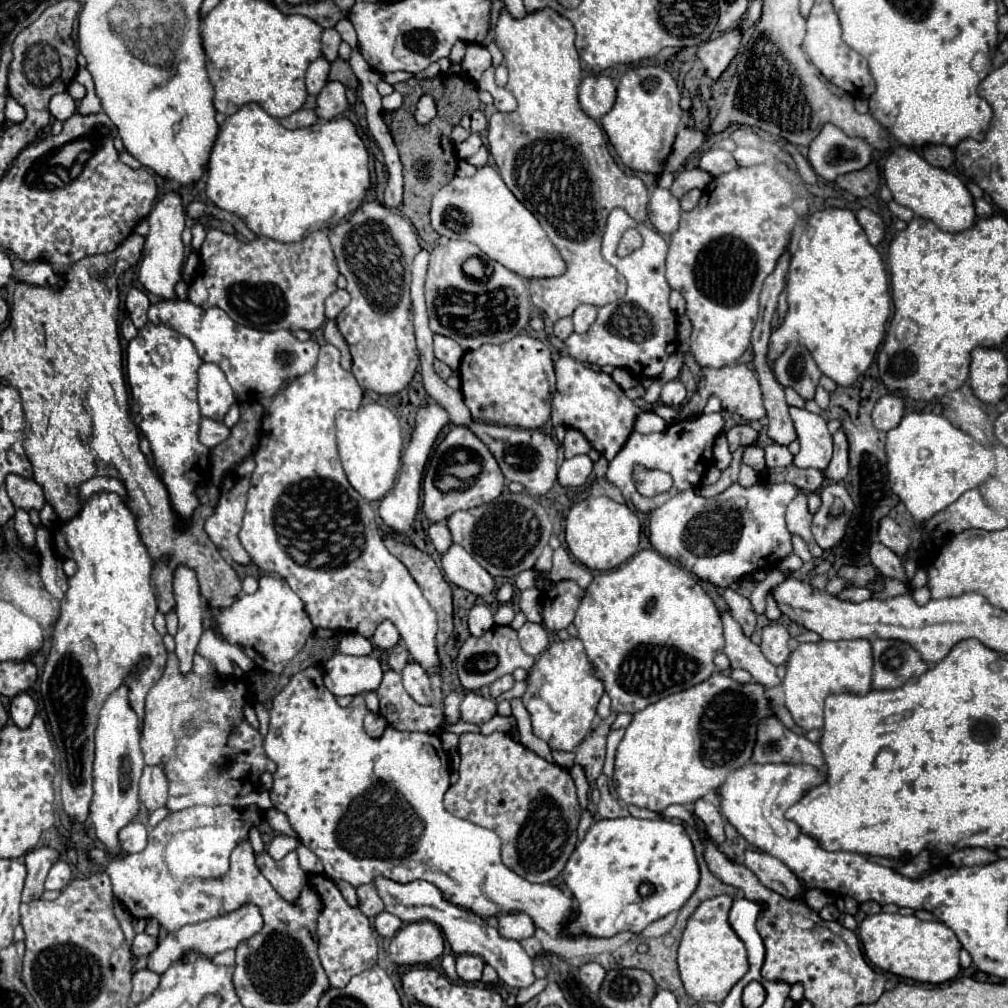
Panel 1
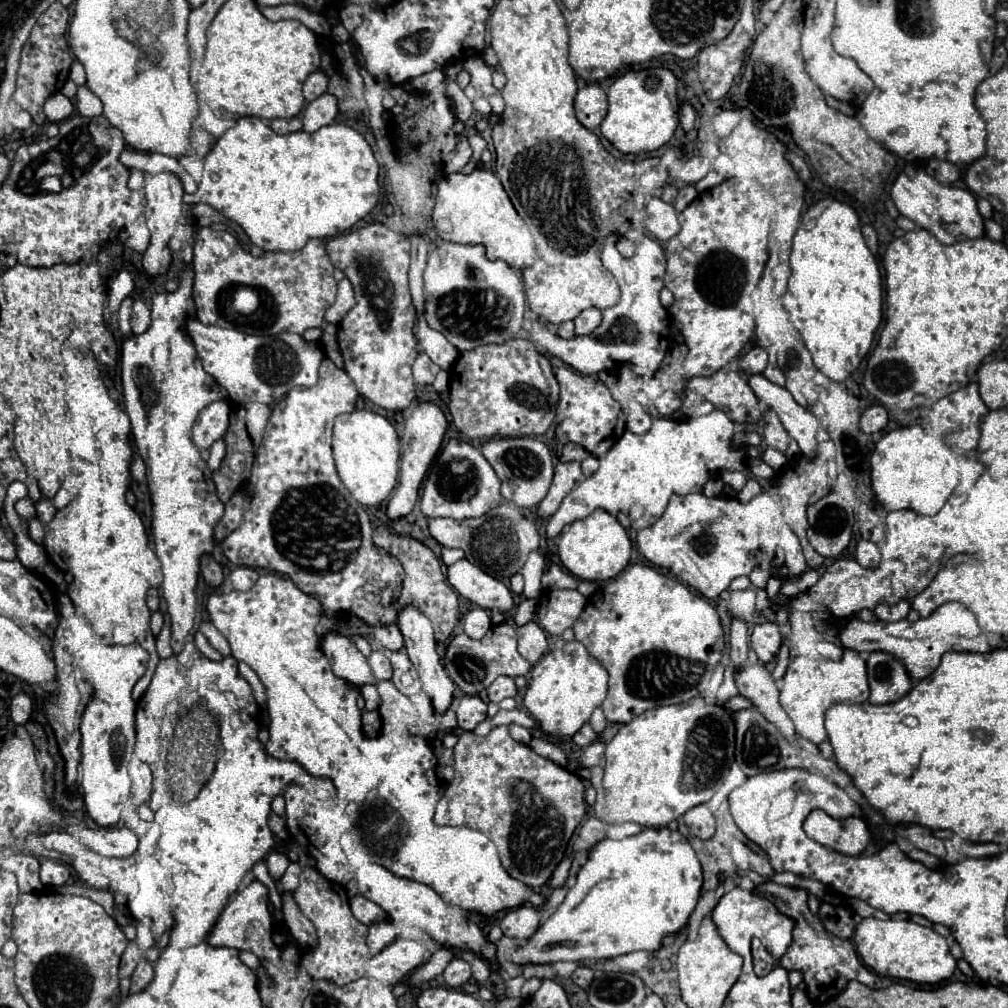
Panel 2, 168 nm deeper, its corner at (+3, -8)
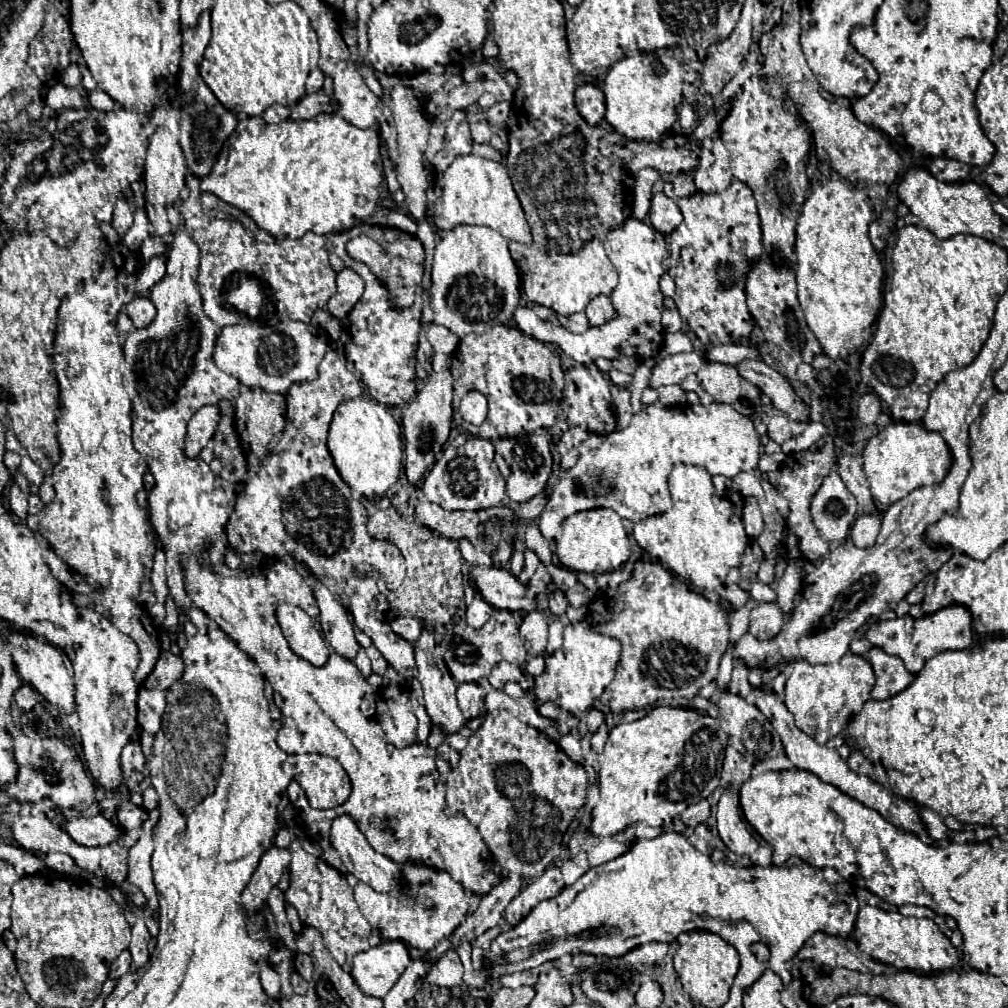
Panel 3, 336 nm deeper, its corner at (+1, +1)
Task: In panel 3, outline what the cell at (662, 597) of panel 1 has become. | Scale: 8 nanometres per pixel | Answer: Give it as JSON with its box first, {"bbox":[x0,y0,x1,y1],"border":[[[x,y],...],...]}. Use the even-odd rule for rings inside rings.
{"bbox":[583,561,729,713],"border":[[[655,561],[635,563],[631,577],[619,587],[607,589],[601,595],[601,601],[597,601],[595,605],[597,607],[589,607],[583,625],[607,637],[619,639],[623,647],[617,675],[599,697],[603,705],[607,705],[611,711],[617,713],[627,709],[639,709],[645,705],[657,705],[659,701],[667,701],[667,703],[675,701],[675,705],[679,705],[685,699],[695,697],[703,685],[715,679],[719,659],[729,649],[729,626],[727,615],[722,607],[693,593],[679,577],[675,577],[661,563]]]}

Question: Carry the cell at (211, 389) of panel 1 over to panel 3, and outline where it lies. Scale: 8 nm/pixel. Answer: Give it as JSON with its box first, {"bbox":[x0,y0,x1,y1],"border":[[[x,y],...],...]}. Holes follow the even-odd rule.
{"bbox":[185,405,217,459],"border":[[[213,405],[201,407],[191,421],[187,423],[187,439],[185,439],[185,455],[195,459],[203,447],[207,447],[217,429],[217,409]]]}

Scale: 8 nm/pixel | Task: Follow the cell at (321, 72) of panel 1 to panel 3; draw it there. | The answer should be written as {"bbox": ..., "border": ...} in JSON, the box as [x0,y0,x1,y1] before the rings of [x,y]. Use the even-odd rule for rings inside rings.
{"bbox":[307,69,323,93],"border":[[[313,69],[307,79],[307,93],[317,93],[323,87],[323,73],[319,69]]]}

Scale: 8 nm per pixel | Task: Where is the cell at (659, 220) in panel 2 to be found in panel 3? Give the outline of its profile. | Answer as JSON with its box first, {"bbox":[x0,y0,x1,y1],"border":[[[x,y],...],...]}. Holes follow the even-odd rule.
{"bbox":[649,193,681,233],"border":[[[653,193],[649,221],[657,231],[669,233],[669,231],[673,231],[673,227],[677,227],[681,223],[681,211],[673,199],[665,197],[663,193]]]}

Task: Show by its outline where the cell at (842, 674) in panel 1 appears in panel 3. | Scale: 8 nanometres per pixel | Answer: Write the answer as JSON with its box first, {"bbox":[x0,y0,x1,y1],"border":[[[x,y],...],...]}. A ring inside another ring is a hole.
{"bbox":[781,655,875,745],"border":[[[843,655],[839,661],[829,665],[811,665],[805,661],[791,661],[785,665],[785,689],[781,701],[787,711],[795,717],[801,731],[811,735],[817,743],[825,745],[829,739],[839,735],[849,721],[861,709],[861,703],[869,699],[869,691],[875,683],[873,669],[859,655]]]}

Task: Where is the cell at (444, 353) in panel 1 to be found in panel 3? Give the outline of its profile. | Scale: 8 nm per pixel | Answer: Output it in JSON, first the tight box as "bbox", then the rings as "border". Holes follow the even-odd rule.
{"bbox":[425,325,457,355],"border":[[[429,325],[425,329],[425,335],[427,335],[427,341],[431,343],[433,351],[443,353],[443,355],[449,355],[457,345],[457,337],[449,329],[445,329],[441,325]]]}

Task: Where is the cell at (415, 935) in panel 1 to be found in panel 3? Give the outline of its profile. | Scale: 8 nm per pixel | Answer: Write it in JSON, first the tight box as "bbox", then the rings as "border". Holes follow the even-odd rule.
{"bbox":[351,939,409,997],"border":[[[381,939],[377,945],[355,955],[351,977],[361,993],[383,997],[409,963],[407,947],[401,941]]]}

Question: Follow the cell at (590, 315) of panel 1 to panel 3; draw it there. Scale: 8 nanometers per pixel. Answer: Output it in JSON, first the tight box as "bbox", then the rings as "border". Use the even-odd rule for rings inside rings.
{"bbox":[585,295,615,325],"border":[[[597,295],[597,297],[587,305],[585,313],[587,313],[587,319],[589,319],[591,325],[603,325],[603,323],[607,323],[609,319],[613,319],[615,309],[613,309],[613,305],[611,305],[611,301],[609,301],[607,295]]]}

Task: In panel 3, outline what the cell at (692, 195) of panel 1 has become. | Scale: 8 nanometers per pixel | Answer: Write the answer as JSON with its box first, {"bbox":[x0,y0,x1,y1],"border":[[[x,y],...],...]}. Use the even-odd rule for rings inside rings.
{"bbox":[673,171,695,197],"border":[[[683,171],[683,173],[677,173],[673,177],[673,193],[675,197],[683,197],[683,195],[689,195],[695,191],[695,185],[693,185],[693,175],[689,171]]]}

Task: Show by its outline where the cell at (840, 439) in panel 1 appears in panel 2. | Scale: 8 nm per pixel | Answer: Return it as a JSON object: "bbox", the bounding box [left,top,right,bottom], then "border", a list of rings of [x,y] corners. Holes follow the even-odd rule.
{"bbox":[779,440,837,568],"border":[[[833,440],[821,442],[817,446],[817,458],[815,460],[801,458],[795,466],[789,466],[789,468],[785,468],[783,474],[779,474],[779,496],[781,496],[783,510],[785,510],[785,520],[787,520],[789,528],[795,532],[795,536],[801,540],[801,548],[803,548],[803,554],[805,554],[809,568],[819,568],[825,562],[825,558],[819,556],[811,548],[811,544],[807,542],[807,536],[805,536],[805,532],[807,532],[807,506],[815,504],[827,492],[831,492],[835,480],[837,480],[837,464],[835,464],[835,442]]]}

